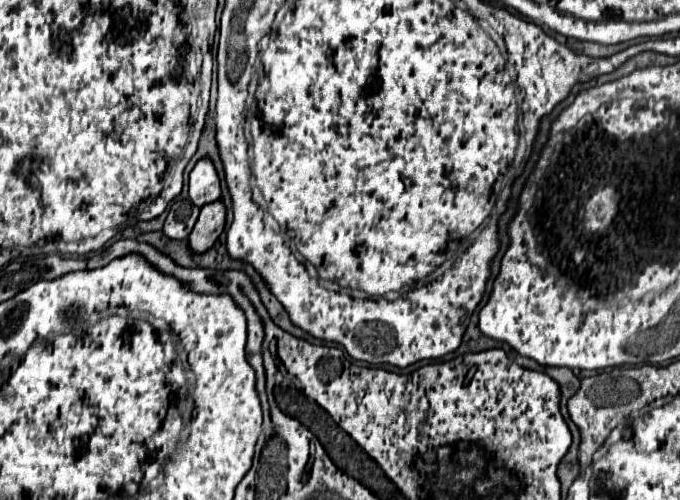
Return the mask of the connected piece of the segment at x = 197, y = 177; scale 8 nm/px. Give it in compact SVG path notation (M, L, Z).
M209 159L197 161L197 165L191 171L189 177L189 199L193 205L203 207L207 203L217 201L221 195L219 177L215 173L215 167Z

